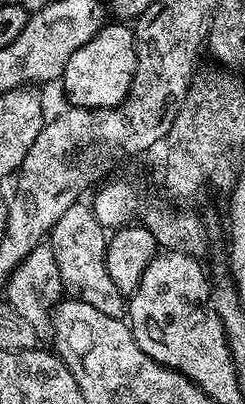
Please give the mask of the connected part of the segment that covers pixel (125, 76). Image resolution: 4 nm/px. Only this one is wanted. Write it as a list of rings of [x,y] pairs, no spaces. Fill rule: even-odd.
[[[107,23],[102,30],[80,51],[72,51],[72,59],[68,59],[68,67],[64,67],[60,78],[60,86],[75,109],[114,109],[128,95],[132,87],[132,79],[136,75],[136,47],[134,46],[134,30],[126,23]]]

